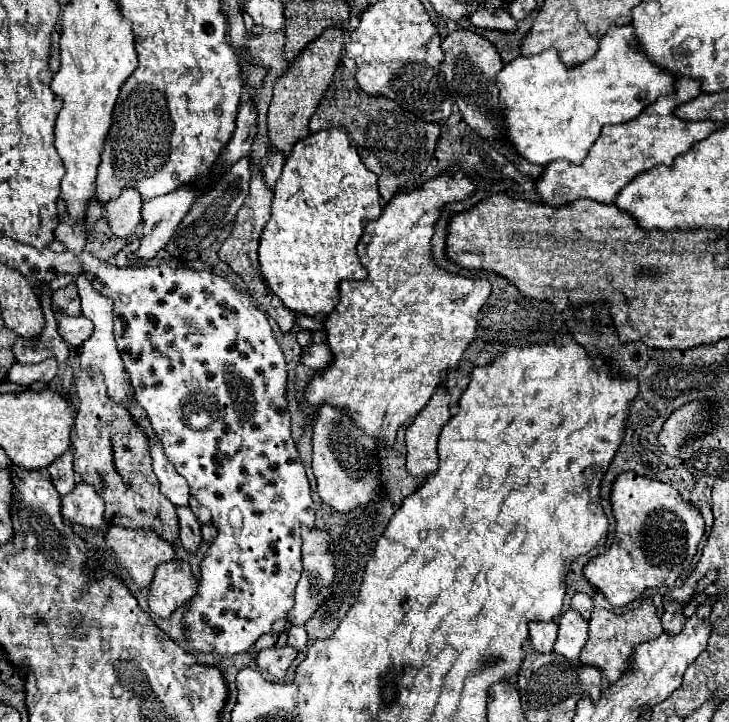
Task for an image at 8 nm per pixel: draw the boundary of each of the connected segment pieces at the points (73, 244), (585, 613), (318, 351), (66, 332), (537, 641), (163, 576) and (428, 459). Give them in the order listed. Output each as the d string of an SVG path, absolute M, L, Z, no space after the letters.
M60 223L54 231L54 239L64 243L68 247L68 251L72 253L80 253L86 245L86 229L84 223L80 225L68 225L68 223Z
M576 593L576 595L572 597L572 601L570 601L570 607L576 609L576 611L580 611L584 619L590 619L590 613L592 613L592 599L590 599L588 595L584 595L584 593Z
M312 343L300 355L300 363L302 365L308 365L314 371L320 371L324 365L328 365L330 359L332 359L332 355L330 355L330 349L328 349L326 343L320 343L320 345Z
M56 315L58 319L58 331L71 347L81 347L84 339L92 333L92 321L88 321L86 317L68 317L68 315Z
M556 621L530 623L530 643L532 643L534 651L536 653L550 653L552 645L556 641L556 631L558 631Z
M172 559L160 563L150 583L150 611L162 619L170 619L170 615L196 593L196 585L198 581L194 579L186 561Z
M438 387L428 405L406 429L406 469L414 477L428 477L438 469L438 435L450 419L450 393Z

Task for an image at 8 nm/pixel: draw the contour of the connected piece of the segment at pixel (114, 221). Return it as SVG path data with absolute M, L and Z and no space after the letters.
M124 189L118 199L106 203L106 219L116 237L130 237L142 219L142 195L136 189Z

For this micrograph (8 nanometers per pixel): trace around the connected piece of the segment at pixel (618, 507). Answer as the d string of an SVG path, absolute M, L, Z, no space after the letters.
M632 471L622 473L614 481L610 505L616 517L614 543L604 555L592 557L584 565L582 575L592 587L604 593L612 607L624 607L640 597L644 589L670 587L676 583L698 551L698 543L704 535L704 519L672 485Z

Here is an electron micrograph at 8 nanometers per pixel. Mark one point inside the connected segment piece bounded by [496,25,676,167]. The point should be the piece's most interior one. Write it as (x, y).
(551, 112)

